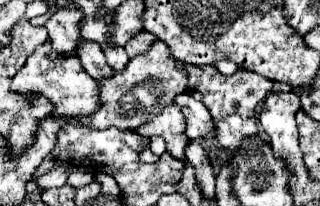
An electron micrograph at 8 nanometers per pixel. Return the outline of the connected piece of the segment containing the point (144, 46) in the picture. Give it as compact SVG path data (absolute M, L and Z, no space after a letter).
M140 31L138 35L134 35L128 43L126 43L126 53L130 55L130 57L134 57L134 55L140 55L140 53L144 53L144 51L148 51L148 47L152 45L156 41L156 35L152 35L152 33L148 33L148 31Z

